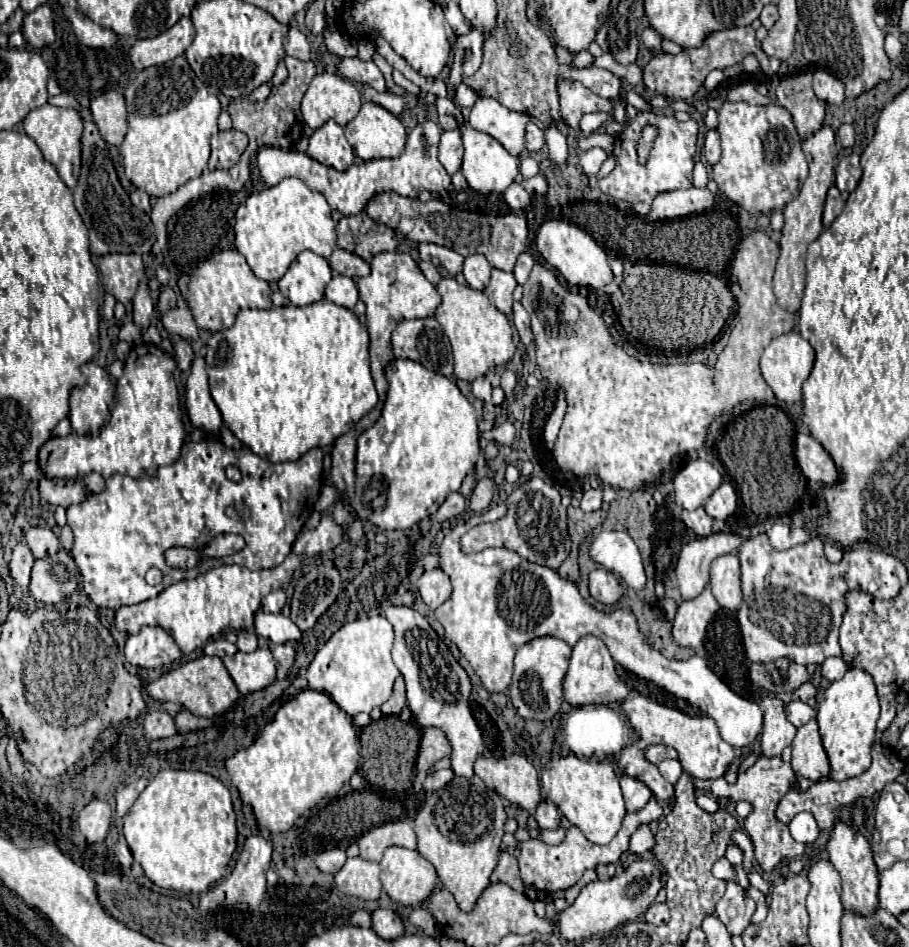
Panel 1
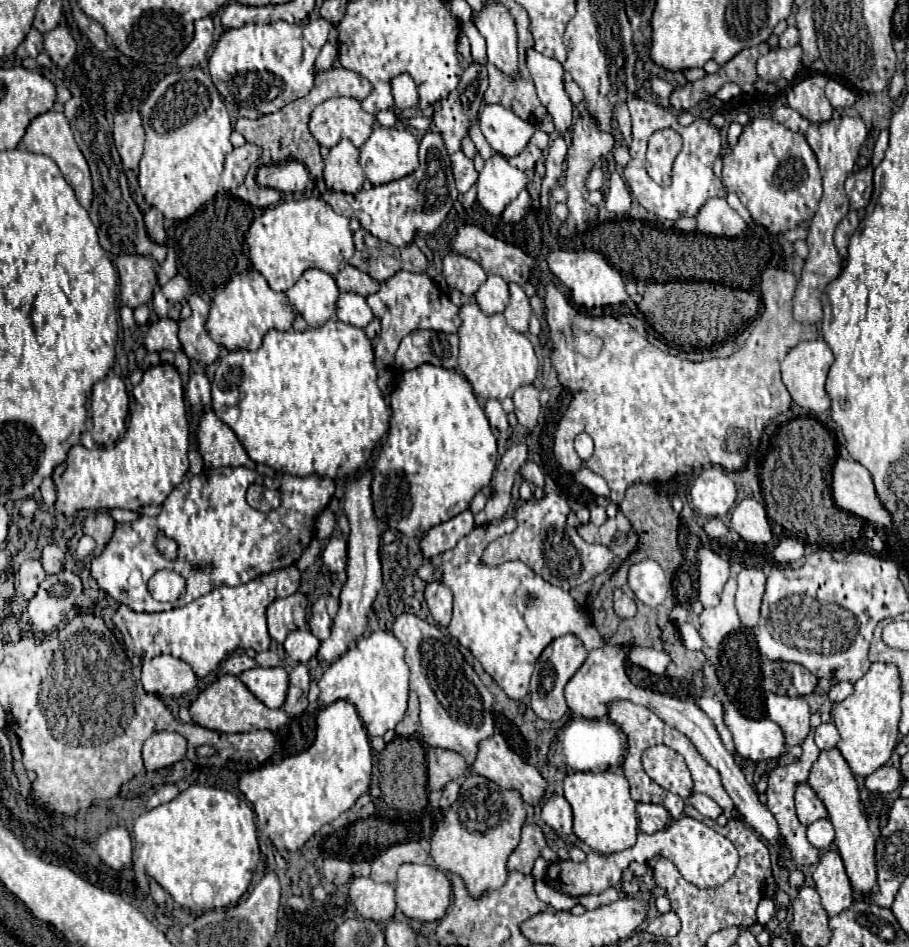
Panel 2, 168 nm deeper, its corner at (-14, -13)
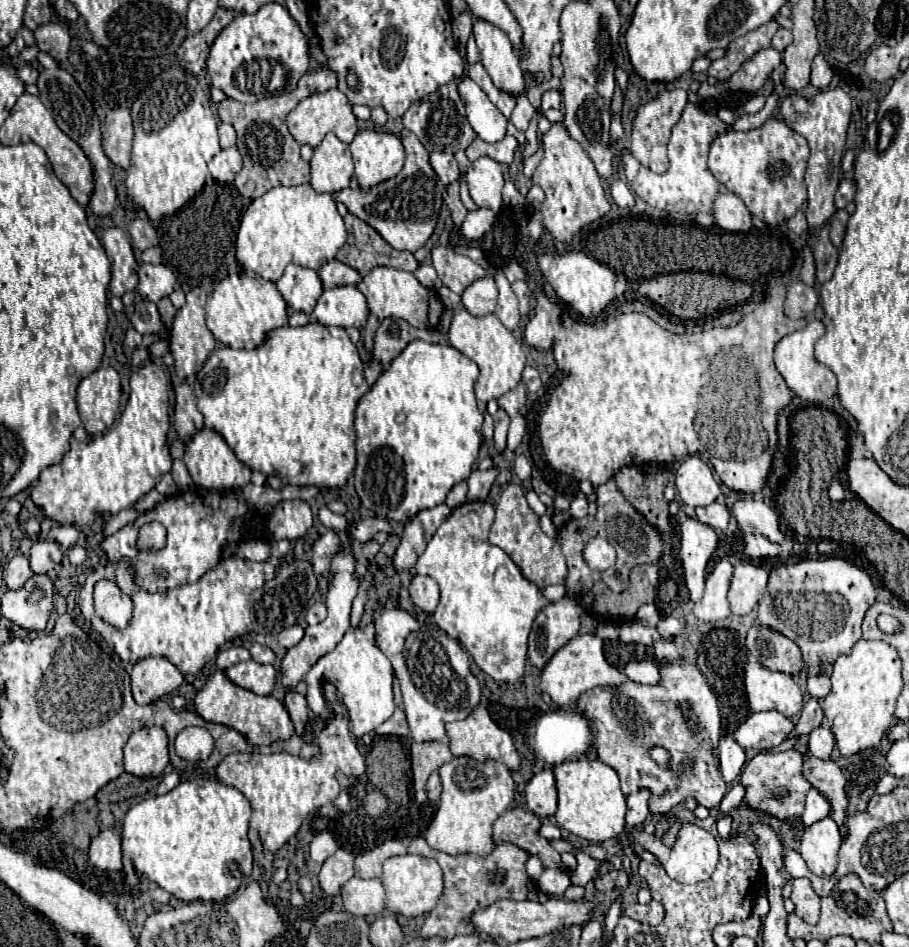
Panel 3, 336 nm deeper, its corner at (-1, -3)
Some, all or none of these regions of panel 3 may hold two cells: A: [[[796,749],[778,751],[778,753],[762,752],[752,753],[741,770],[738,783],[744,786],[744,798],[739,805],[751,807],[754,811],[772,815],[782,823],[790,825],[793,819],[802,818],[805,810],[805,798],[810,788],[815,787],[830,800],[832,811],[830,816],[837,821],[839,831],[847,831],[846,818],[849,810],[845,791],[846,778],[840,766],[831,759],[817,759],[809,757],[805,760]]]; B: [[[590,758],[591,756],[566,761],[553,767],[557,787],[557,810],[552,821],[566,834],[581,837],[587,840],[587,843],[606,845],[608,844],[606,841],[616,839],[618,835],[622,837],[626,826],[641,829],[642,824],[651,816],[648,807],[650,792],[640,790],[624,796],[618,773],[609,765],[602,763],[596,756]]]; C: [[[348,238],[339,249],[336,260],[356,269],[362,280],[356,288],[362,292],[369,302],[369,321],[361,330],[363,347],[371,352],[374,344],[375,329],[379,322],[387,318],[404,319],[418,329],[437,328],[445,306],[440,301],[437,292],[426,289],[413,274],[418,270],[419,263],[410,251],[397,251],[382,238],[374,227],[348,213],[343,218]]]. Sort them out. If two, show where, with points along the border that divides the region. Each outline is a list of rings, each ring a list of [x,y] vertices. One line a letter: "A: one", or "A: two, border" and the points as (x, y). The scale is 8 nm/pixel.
A: two, border (804, 759), (802, 773), (812, 786)
B: two, border (627, 796), (624, 816), (627, 825)
C: two, border (412, 274), (407, 270), (399, 268), (374, 266), (362, 276)

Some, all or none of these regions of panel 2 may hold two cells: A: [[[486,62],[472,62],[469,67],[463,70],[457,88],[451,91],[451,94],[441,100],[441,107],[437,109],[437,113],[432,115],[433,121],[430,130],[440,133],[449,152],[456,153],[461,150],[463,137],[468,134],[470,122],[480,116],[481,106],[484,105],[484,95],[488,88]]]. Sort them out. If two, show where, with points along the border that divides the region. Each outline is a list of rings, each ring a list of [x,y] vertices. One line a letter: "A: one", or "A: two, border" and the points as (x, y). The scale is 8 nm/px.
A: one

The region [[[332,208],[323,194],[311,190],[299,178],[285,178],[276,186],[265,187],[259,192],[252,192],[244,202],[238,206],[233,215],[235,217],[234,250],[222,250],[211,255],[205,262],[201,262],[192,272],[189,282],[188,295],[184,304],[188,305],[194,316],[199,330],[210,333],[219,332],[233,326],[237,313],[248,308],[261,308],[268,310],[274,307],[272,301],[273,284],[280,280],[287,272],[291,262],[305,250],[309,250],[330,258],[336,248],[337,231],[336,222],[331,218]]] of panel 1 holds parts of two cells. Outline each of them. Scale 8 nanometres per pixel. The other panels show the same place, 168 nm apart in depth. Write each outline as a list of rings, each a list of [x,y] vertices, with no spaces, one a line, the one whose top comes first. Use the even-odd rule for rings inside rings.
[[[285,178],[276,186],[252,192],[233,212],[234,248],[245,257],[257,278],[273,285],[305,250],[330,258],[338,238],[331,211],[323,194],[311,190],[299,178]]]
[[[236,249],[222,250],[201,262],[192,272],[188,295],[184,304],[188,305],[199,330],[219,332],[233,326],[237,313],[248,308],[268,310],[274,307],[273,286],[255,276],[245,257]]]

